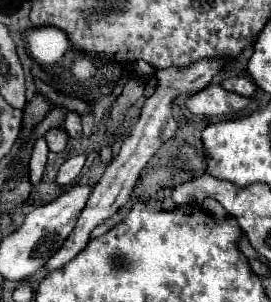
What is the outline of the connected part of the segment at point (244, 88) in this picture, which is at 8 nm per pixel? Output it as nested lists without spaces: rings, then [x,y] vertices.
[[[231,77],[231,79],[223,79],[221,81],[221,87],[227,89],[227,91],[235,91],[237,95],[241,97],[251,97],[253,91],[255,91],[255,85],[251,79],[245,79],[245,77]]]

